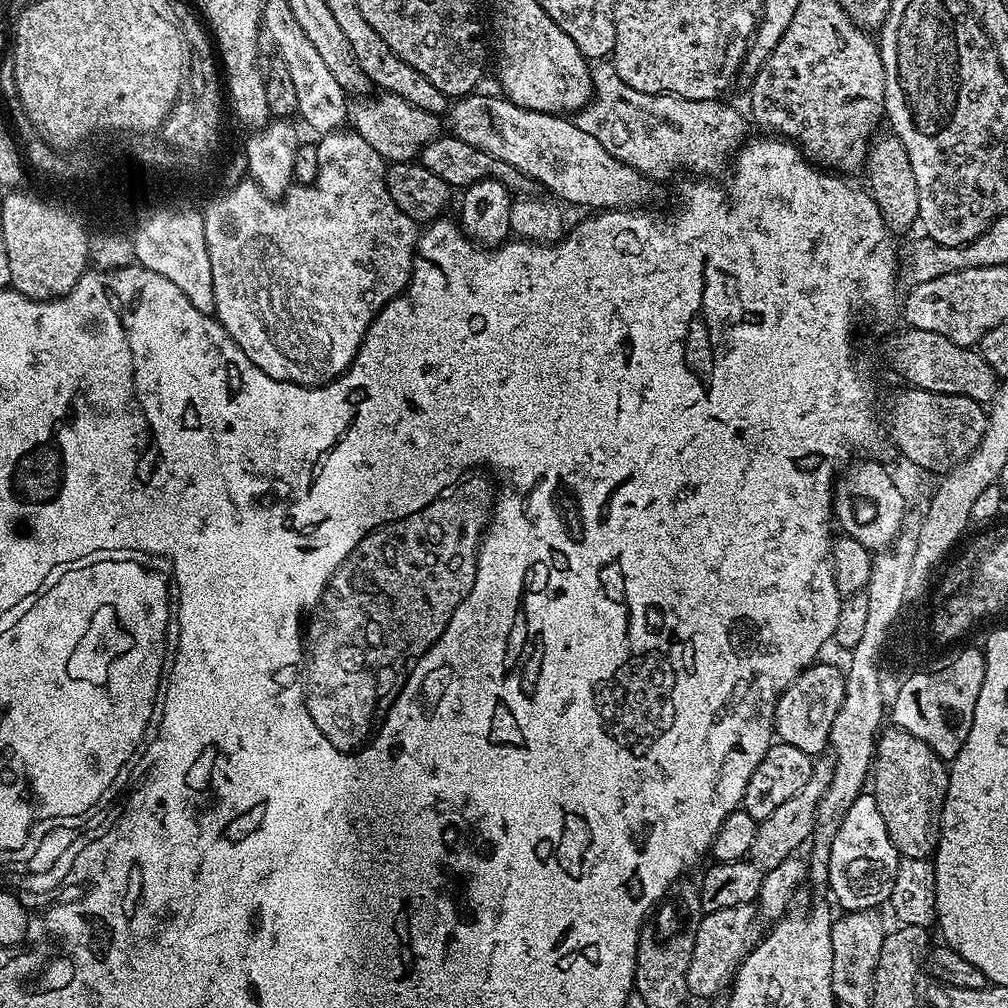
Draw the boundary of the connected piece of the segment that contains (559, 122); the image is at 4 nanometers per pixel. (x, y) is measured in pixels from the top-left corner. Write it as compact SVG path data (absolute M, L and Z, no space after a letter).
M469 94L451 105L447 113L452 123L451 135L514 166L514 170L535 180L545 193L565 205L581 204L588 208L584 210L636 210L647 205L644 203L652 196L653 181L610 155L598 138L586 134L586 130L579 128L567 115L531 112L500 94L480 95Z

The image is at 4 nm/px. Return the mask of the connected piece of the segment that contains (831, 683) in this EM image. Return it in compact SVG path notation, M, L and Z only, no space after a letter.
M817 662L801 672L798 678L778 698L772 723L779 743L798 746L807 756L821 755L829 747L830 730L834 726L834 717L842 706L846 694L844 685L845 669L836 664Z

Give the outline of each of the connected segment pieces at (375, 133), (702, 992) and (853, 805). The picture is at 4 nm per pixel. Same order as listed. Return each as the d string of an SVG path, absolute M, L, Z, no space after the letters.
M376 94L373 100L369 98L360 98L351 105L350 108L350 124L358 135L366 138L366 142L370 142L370 146L374 146L374 150L378 150L378 154L385 162L408 162L419 155L421 148L430 143L432 139L441 131L437 113L427 112L418 106L414 106L410 102L406 102L402 98L391 94Z
M755 903L742 906L730 906L726 910L714 910L704 912L700 918L700 925L694 938L694 954L690 954L690 970L686 970L686 986L693 997L717 995L720 987L727 985L736 975L736 969L740 967L740 961L748 955L757 939L756 924L758 925L758 908Z
M864 790L845 808L837 823L830 846L827 891L832 891L831 899L837 905L840 903L844 912L879 909L879 904L889 903L900 860L900 852L894 842L890 842L890 834L886 834L886 822L882 822L876 797Z

